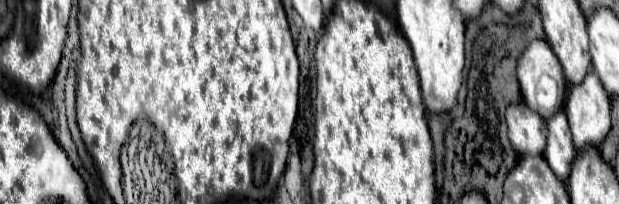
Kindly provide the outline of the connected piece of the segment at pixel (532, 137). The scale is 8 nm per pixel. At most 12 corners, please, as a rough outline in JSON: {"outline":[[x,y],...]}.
{"outline":[[523,101],[507,109],[519,155],[543,155],[545,121]]}

